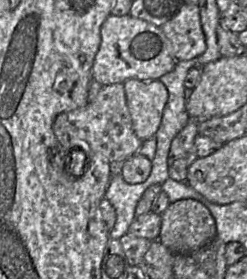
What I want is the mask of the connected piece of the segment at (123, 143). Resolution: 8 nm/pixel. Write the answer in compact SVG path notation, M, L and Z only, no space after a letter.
M123 83L104 85L95 99L85 107L58 114L52 129L57 141L66 151L81 149L89 161L91 156L98 156L111 164L122 164L137 153L143 143L133 130Z

